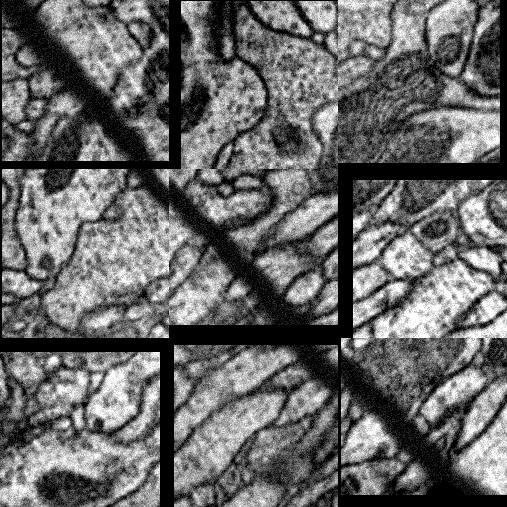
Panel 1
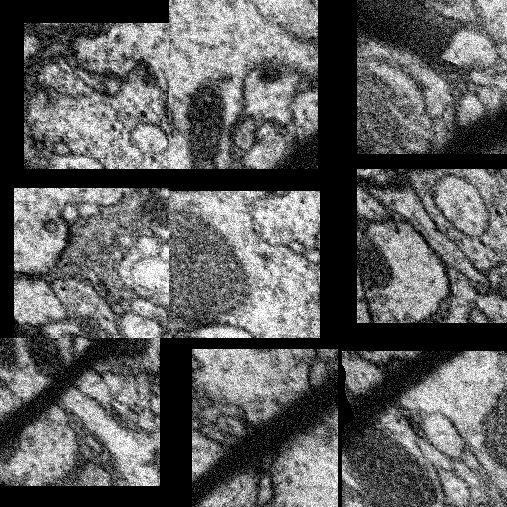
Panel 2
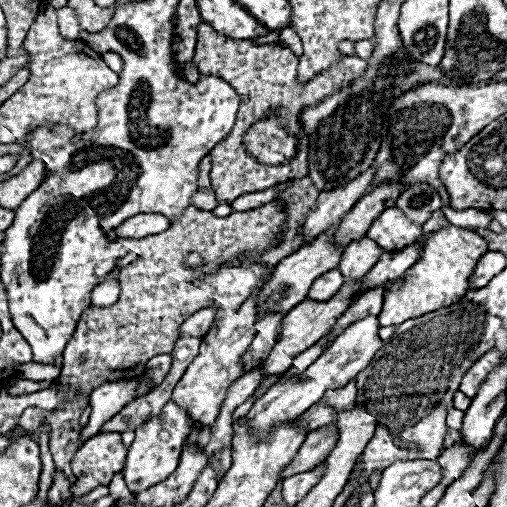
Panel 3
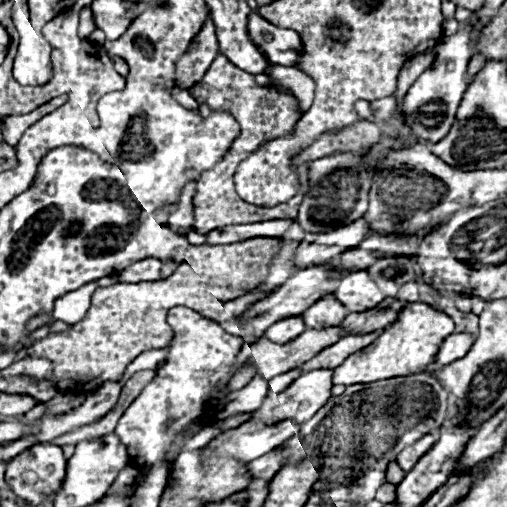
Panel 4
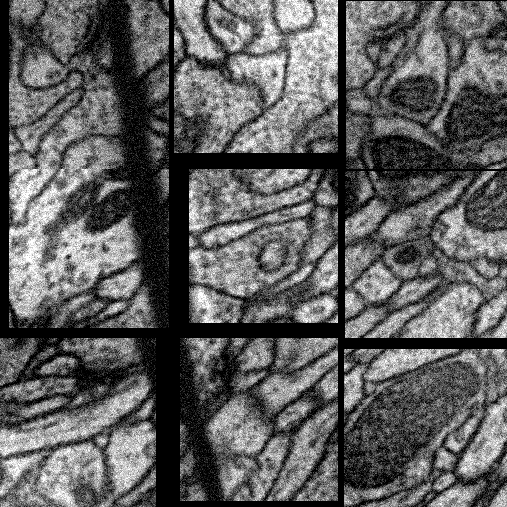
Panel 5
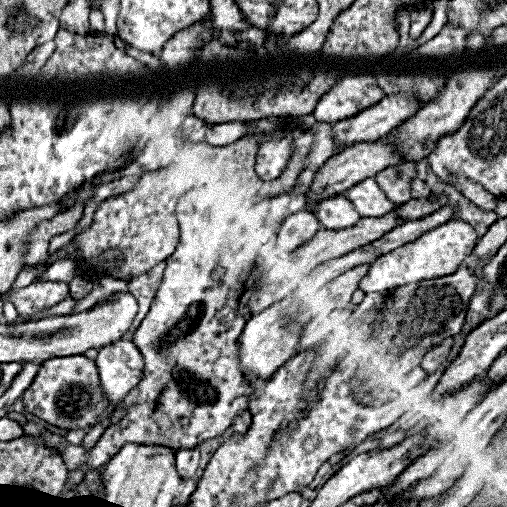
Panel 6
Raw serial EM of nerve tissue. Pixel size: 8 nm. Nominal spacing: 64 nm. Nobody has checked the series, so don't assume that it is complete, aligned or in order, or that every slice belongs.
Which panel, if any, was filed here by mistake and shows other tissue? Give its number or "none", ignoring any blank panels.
2

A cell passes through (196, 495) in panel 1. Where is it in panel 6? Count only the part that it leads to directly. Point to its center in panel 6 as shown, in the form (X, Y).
(187, 461)

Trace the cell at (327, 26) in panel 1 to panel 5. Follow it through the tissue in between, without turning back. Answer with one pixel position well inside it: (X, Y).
(233, 33)

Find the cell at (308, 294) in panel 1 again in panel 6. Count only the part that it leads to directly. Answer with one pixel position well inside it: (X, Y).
(296, 230)

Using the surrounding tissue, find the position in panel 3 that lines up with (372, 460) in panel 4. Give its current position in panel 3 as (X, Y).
(435, 393)

